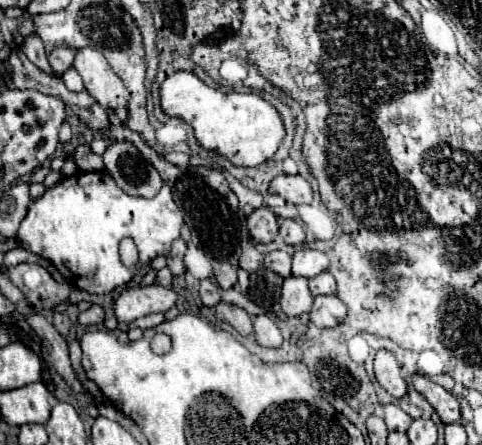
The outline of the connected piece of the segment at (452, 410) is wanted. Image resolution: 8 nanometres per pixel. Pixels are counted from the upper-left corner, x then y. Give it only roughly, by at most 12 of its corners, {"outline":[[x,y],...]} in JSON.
{"outline":[[413,374],[413,388],[443,424],[461,418],[459,402],[427,376]]}

